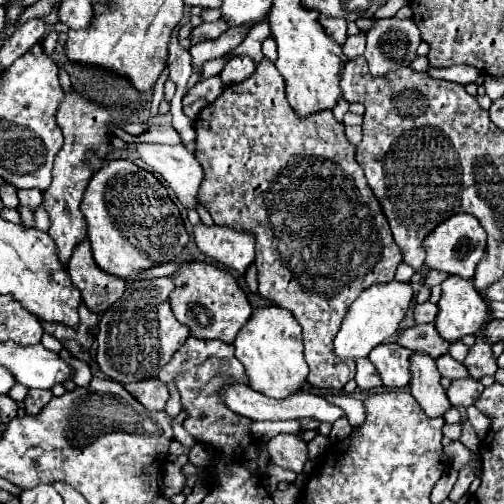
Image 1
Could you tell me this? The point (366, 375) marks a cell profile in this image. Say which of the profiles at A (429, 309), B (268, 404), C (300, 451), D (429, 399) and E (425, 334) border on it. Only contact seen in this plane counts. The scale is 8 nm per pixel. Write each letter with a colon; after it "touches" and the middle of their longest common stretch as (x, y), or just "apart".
A: apart
B: apart
C: apart
D: apart
E: apart

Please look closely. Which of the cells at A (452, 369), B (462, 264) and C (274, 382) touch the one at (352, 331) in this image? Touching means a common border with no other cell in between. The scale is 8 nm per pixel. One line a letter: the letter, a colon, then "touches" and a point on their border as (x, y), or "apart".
A: apart
B: apart
C: apart

